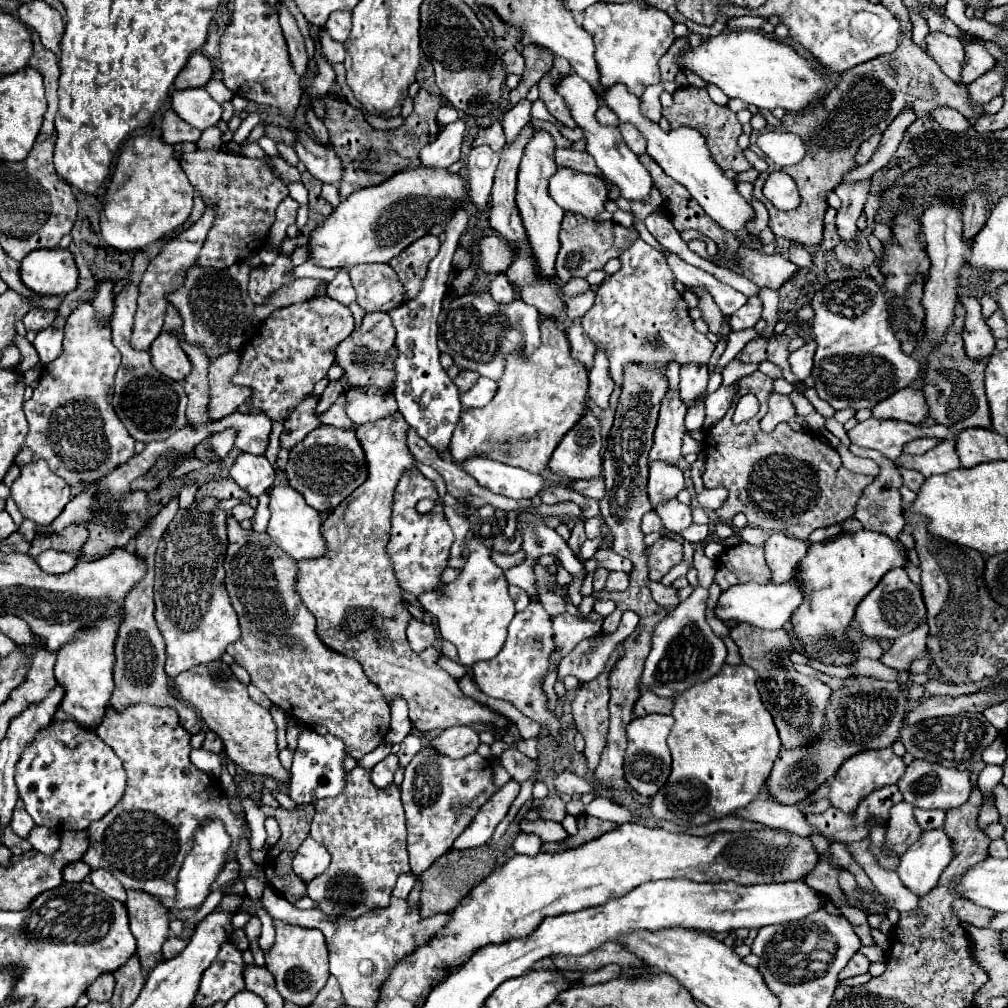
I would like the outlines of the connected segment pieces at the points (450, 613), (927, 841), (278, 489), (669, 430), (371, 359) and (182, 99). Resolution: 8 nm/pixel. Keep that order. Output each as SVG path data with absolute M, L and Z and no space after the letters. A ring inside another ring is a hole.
M472 538L468 548L470 556L466 560L466 566L454 582L444 584L442 592L432 590L418 596L424 610L436 618L440 636L458 648L460 664L466 668L478 660L490 660L502 650L508 634L508 624L516 614L514 600L508 594L508 582L504 578L504 572L492 562L490 548L480 538Z
M932 828L924 830L920 838L906 850L896 870L908 890L924 896L938 884L940 874L954 856L956 850L948 834L942 828Z
M280 484L274 486L270 492L270 522L266 528L266 534L274 540L274 544L286 552L290 558L294 560L304 560L304 558L320 558L320 554L324 554L326 550L326 542L322 540L320 534L320 514L314 508L308 508L308 504L304 502L304 498L290 486Z
M668 390L660 402L660 416L654 430L654 446L650 450L650 460L664 460L676 464L682 448L682 436L686 432L684 416L688 406L680 400L678 390Z
M366 314L362 326L352 332L346 340L342 340L336 348L336 362L344 368L350 386L378 386L390 388L392 386L392 370L382 366L386 352L392 348L396 338L396 330L392 330L392 320L388 314Z
M204 88L174 90L170 96L170 104L184 122L198 130L216 126L222 112L220 104Z

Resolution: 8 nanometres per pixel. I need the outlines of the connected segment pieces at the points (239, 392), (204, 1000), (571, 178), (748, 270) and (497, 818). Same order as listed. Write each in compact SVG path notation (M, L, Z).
M228 352L210 362L208 382L210 382L210 404L208 404L208 418L218 420L238 410L240 404L248 402L248 390L240 386L232 386L230 376L236 374L236 362L240 354Z
M224 942L216 962L212 962L212 966L204 972L204 980L200 982L194 1006L212 1006L218 1000L226 1002L236 992L244 990L242 968L242 952L236 950L232 942Z
M558 168L558 172L550 178L550 196L556 204L560 204L560 208L578 212L592 220L596 214L604 212L608 190L598 176Z
M740 246L736 250L736 258L724 264L734 274L740 274L752 280L758 288L772 288L778 290L784 282L798 272L798 266L790 260L782 258L780 254L764 254L758 250L748 250Z
M510 780L508 784L504 784L500 788L500 792L496 792L480 810L478 814L472 818L472 822L468 824L468 828L464 830L464 834L460 834L454 842L456 850L466 850L466 848L476 848L476 846L484 846L492 834L494 828L502 822L502 819L508 813L514 798L520 792L520 784L516 780Z

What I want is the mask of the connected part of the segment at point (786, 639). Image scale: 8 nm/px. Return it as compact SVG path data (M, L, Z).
M738 624L730 630L732 640L740 648L742 662L758 672L758 690L764 706L774 716L780 740L784 746L806 746L824 732L824 708L832 690L818 678L802 676L792 668L788 650L792 648L792 634L784 628L780 630L762 630L750 624Z

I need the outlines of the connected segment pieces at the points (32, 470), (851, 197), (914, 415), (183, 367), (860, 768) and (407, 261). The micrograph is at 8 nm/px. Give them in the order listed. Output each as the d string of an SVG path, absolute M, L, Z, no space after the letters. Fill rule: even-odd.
M34 462L34 464L24 466L10 490L12 490L12 498L16 500L16 506L22 512L22 516L34 520L38 526L52 524L60 516L64 506L70 502L70 494L72 494L72 488L66 484L66 480L52 474L46 462Z
M870 178L850 182L850 184L840 184L834 190L842 200L842 208L838 210L838 216L836 216L836 226L838 226L840 238L844 238L844 240L856 238L856 234L858 234L856 220L860 218L862 208L866 204L868 190L870 190Z
M904 388L892 394L890 398L878 402L872 408L874 418L892 418L892 420L904 420L910 424L920 424L924 418L928 418L928 406L924 406L924 398L920 390Z
M160 332L148 352L152 358L152 366L158 372L162 372L164 376L168 376L172 380L184 380L190 374L192 366L188 362L188 356L184 354L184 350L180 350L176 336L172 336L168 332Z
M868 750L864 754L856 754L852 758L848 758L848 762L844 762L844 766L840 768L840 772L834 776L832 784L830 784L830 794L828 800L832 802L834 808L842 810L844 814L852 814L858 804L874 790L896 784L898 778L904 774L906 766L902 762L900 756L896 756L894 752L882 752L882 750Z
M426 234L424 238L412 242L412 246L404 250L404 254L392 258L390 266L398 274L400 282L406 286L406 300L412 300L418 294L428 262L438 254L438 250L440 250L440 240L432 234Z

